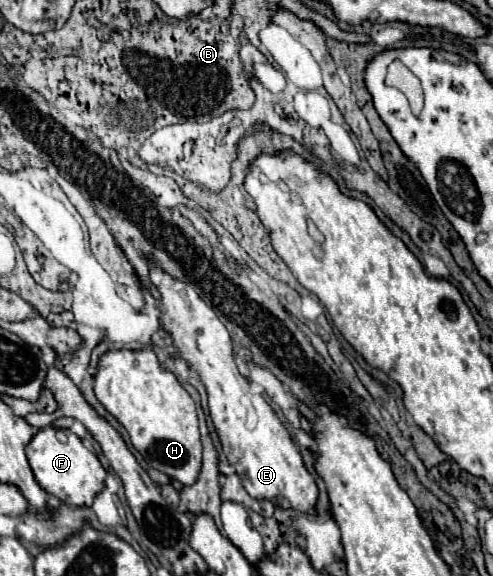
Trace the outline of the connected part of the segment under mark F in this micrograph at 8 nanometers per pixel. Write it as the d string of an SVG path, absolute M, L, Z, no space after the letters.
M49 425L45 429L39 429L37 435L31 439L31 443L27 445L27 459L29 459L29 465L31 465L39 485L63 503L93 505L95 495L103 489L107 471L103 469L103 465L99 463L95 453L89 451L83 445L83 441L69 429L67 429L67 443L61 443L57 439L55 427Z

